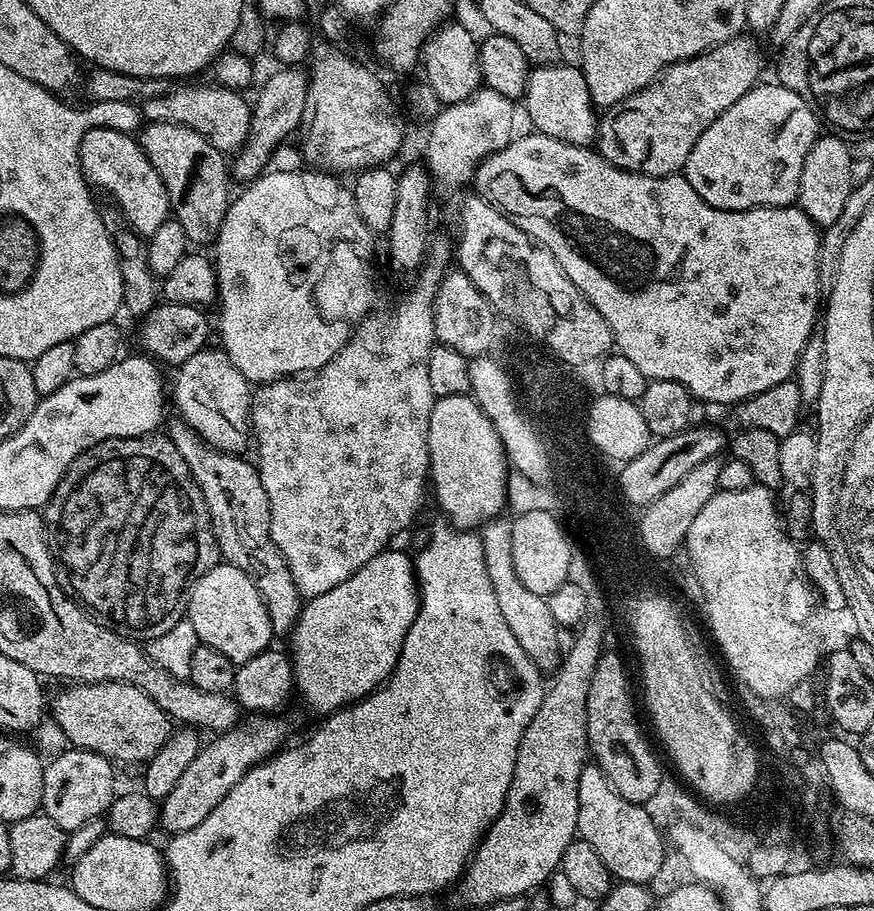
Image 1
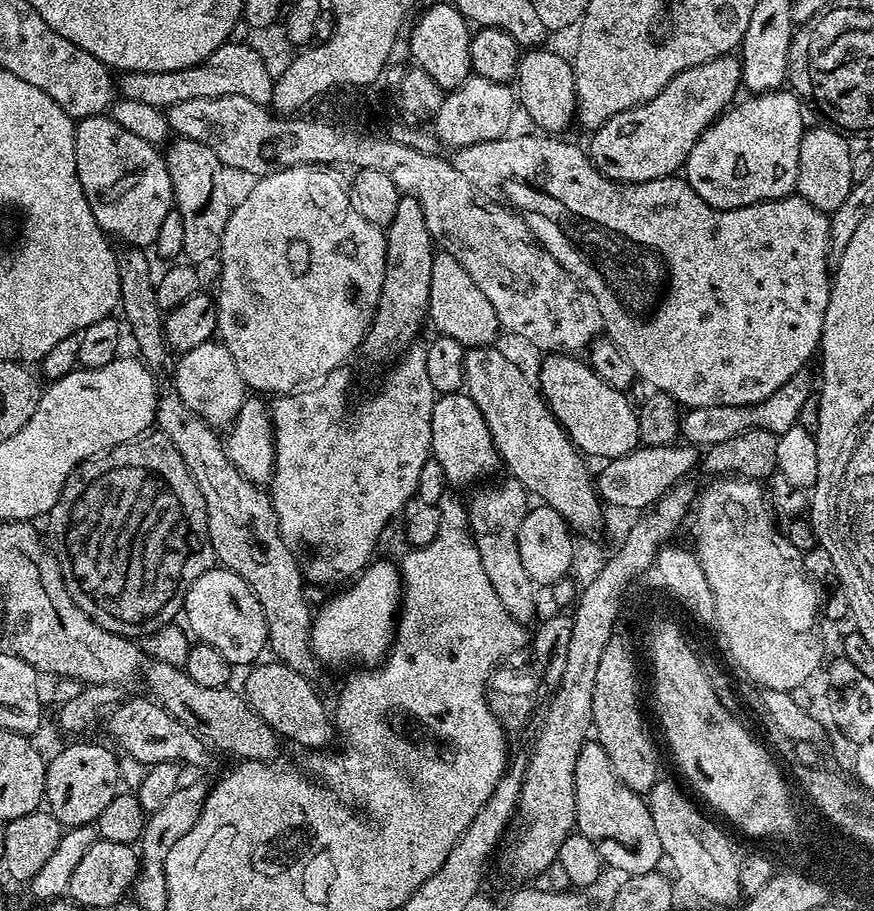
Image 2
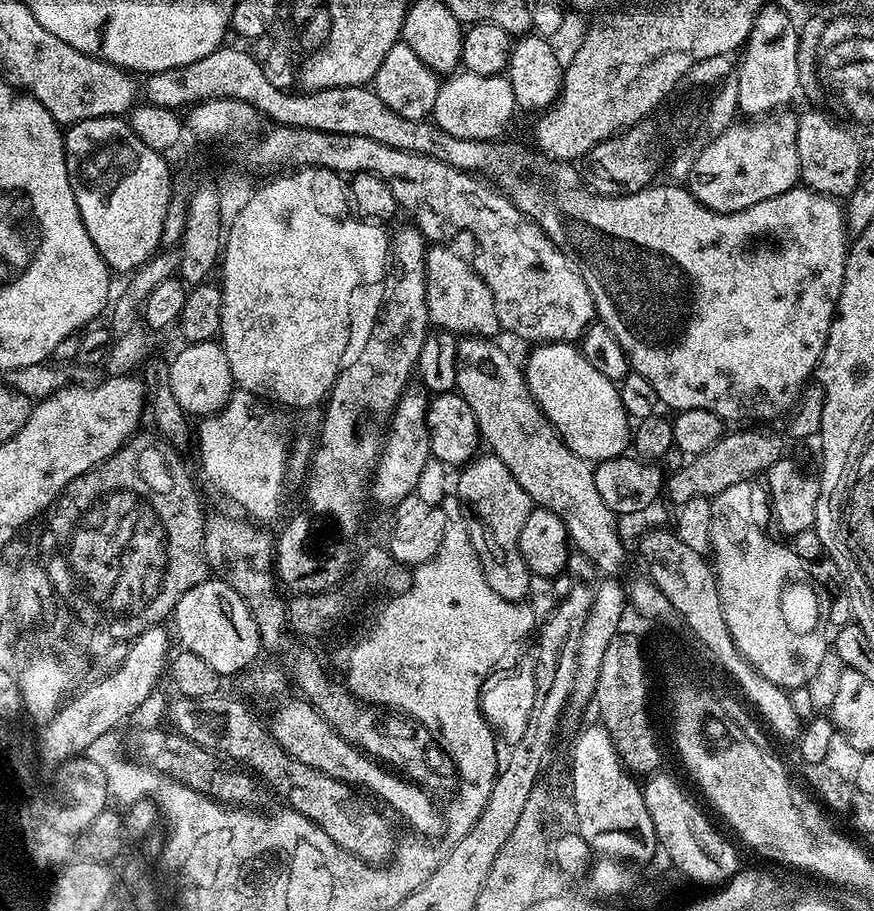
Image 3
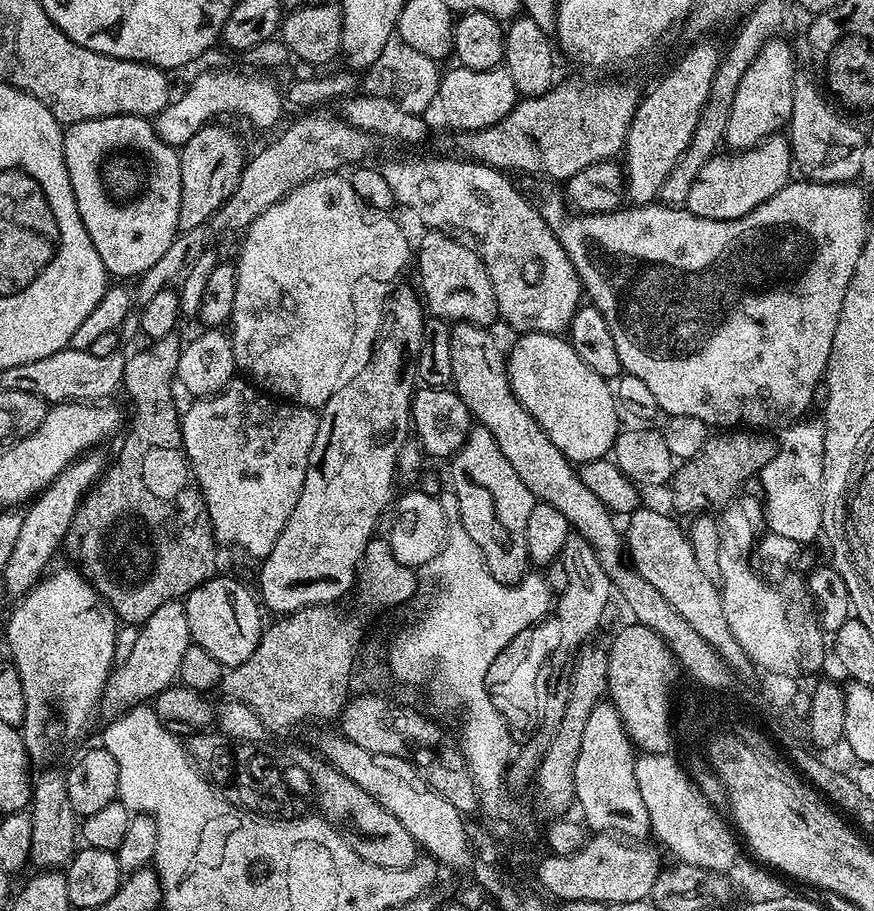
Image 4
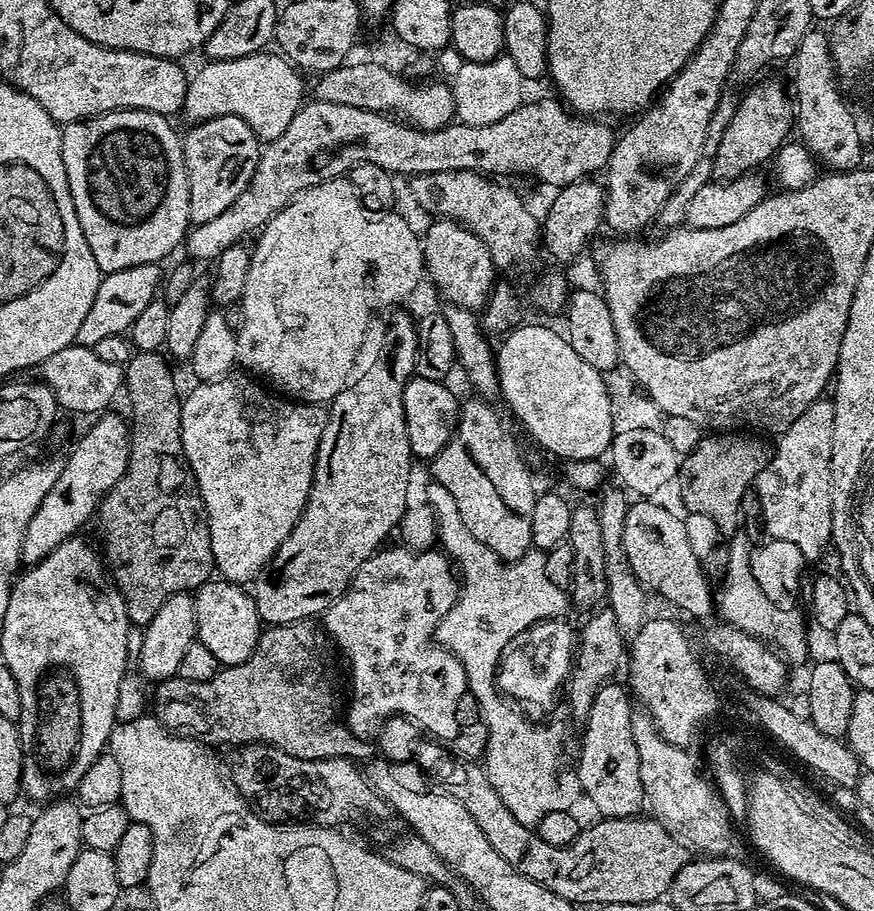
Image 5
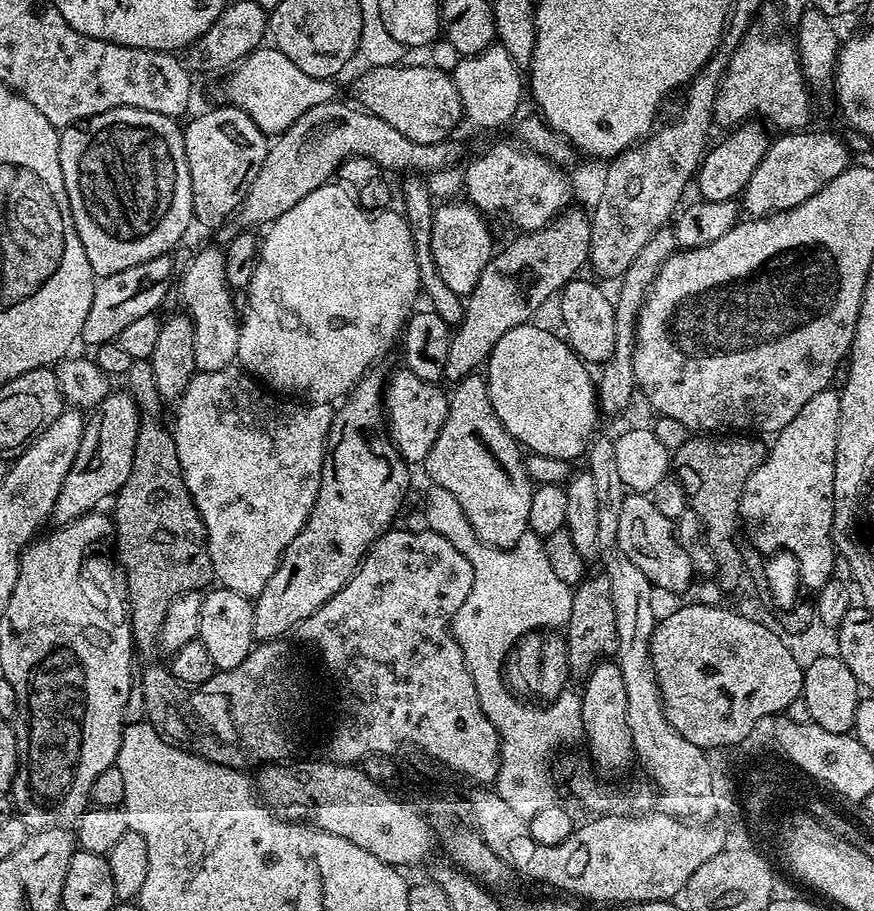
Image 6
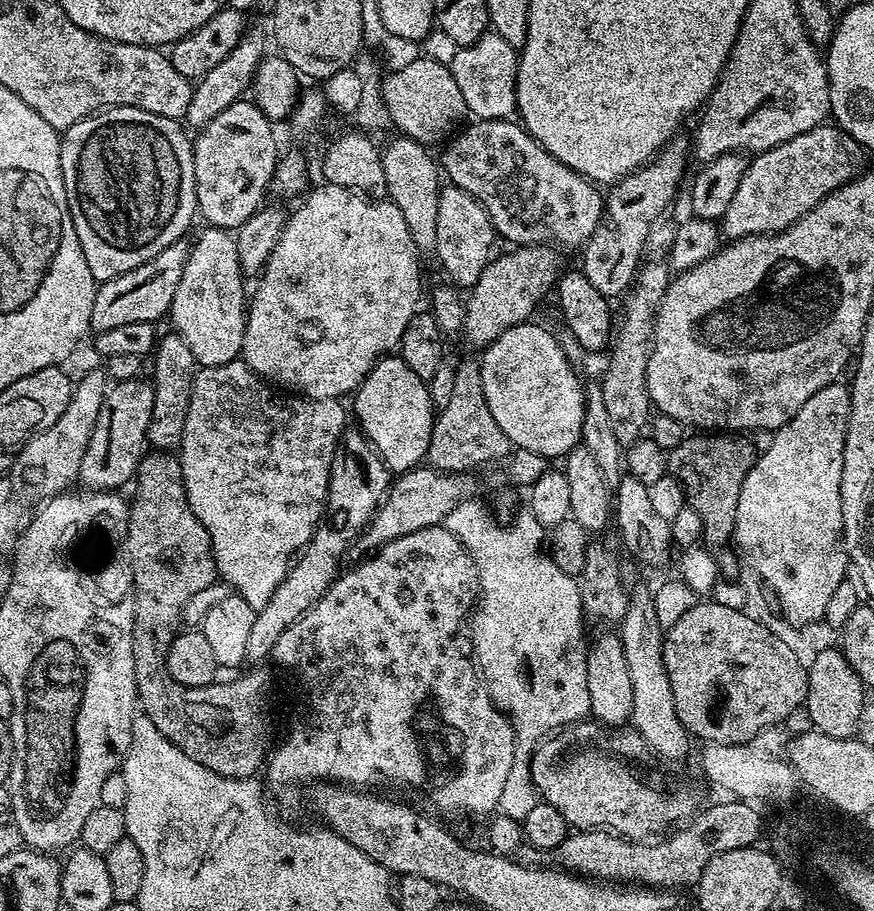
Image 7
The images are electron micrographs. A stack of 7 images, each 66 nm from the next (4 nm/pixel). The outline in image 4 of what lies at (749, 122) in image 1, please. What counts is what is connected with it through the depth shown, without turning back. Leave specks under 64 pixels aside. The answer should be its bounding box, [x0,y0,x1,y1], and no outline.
[686,134,794,220]

